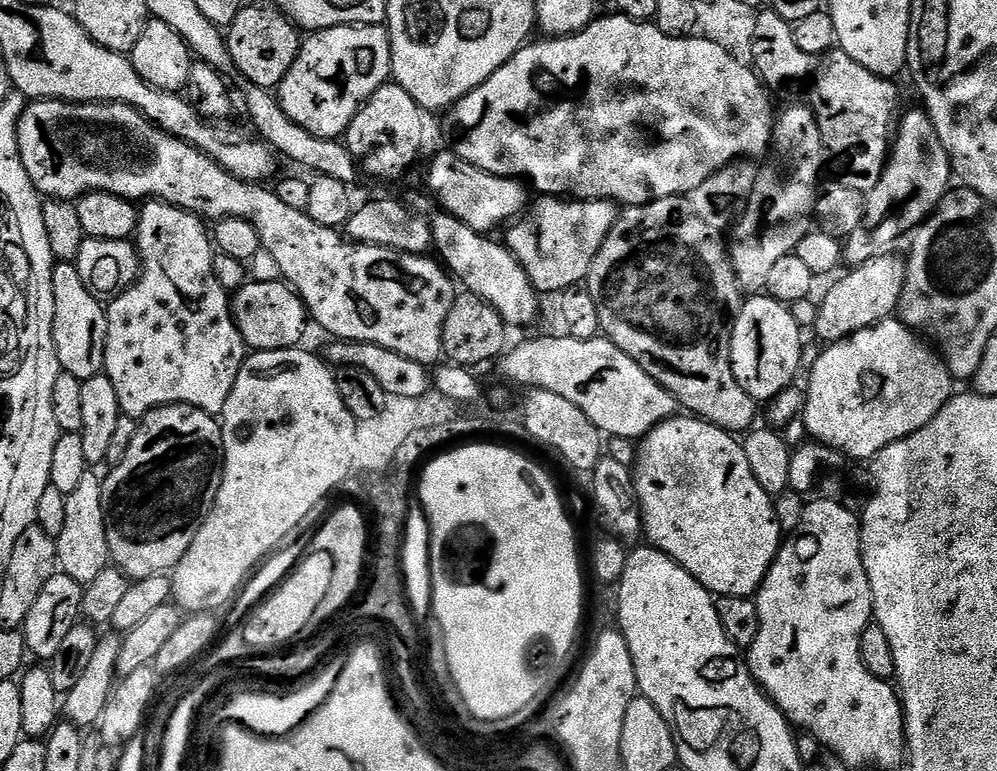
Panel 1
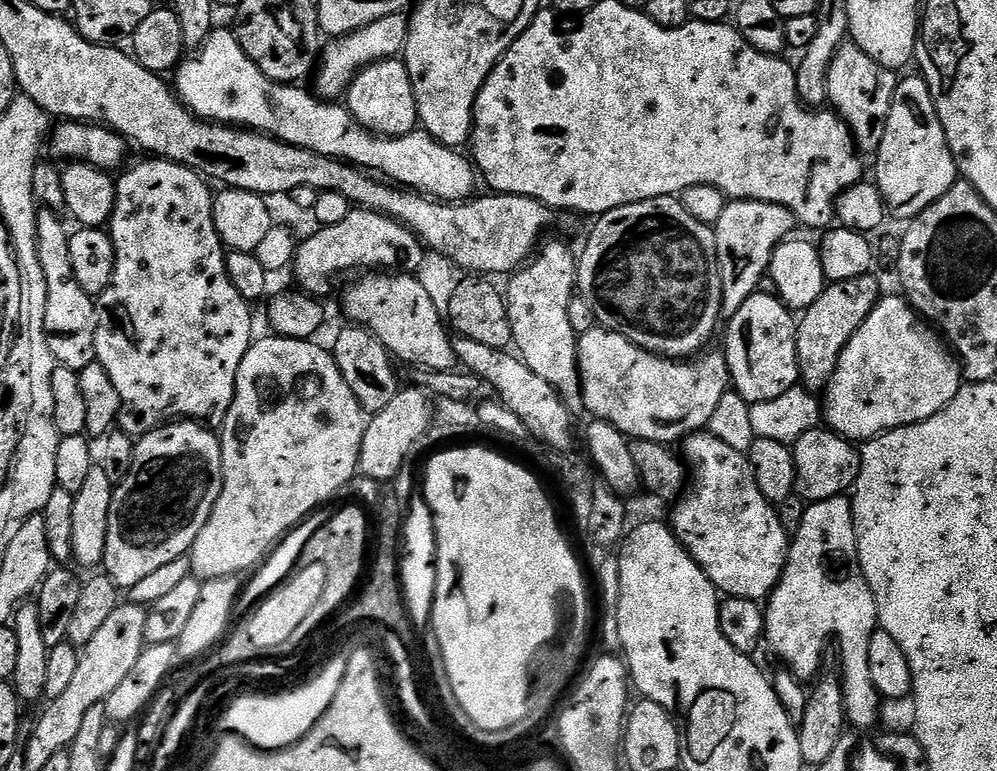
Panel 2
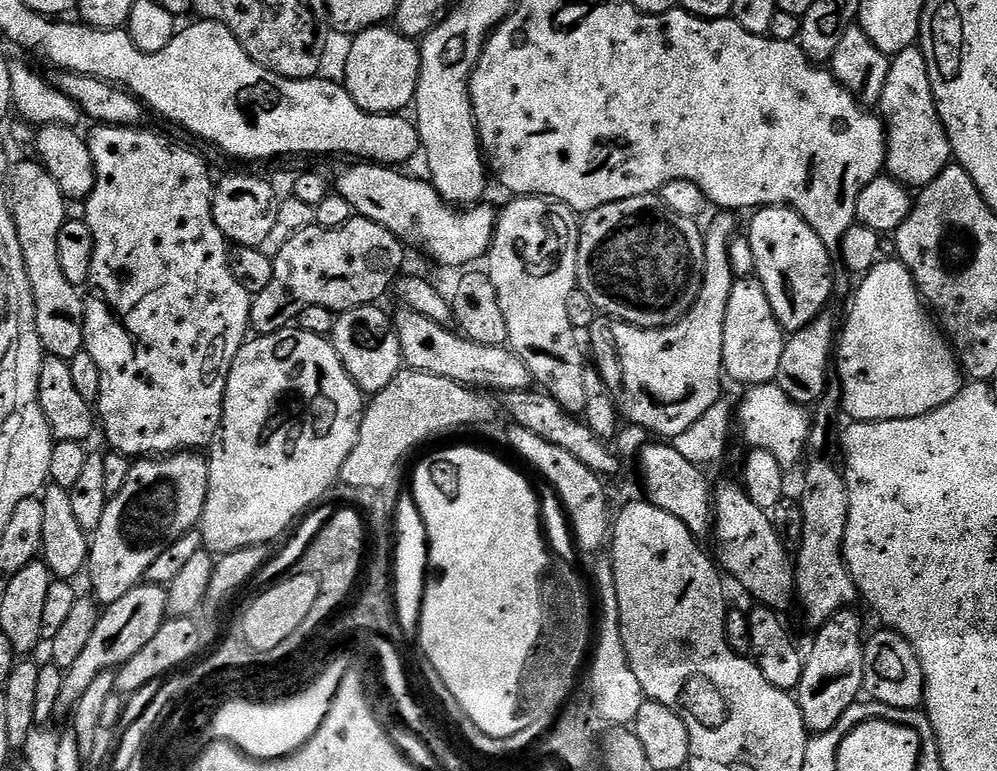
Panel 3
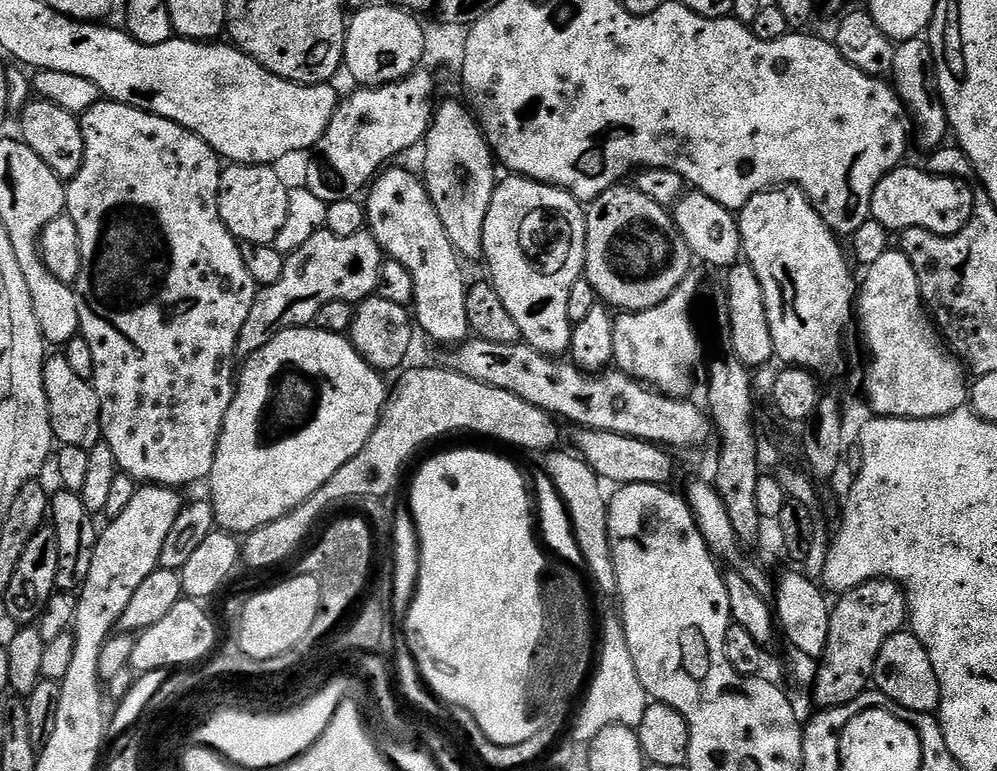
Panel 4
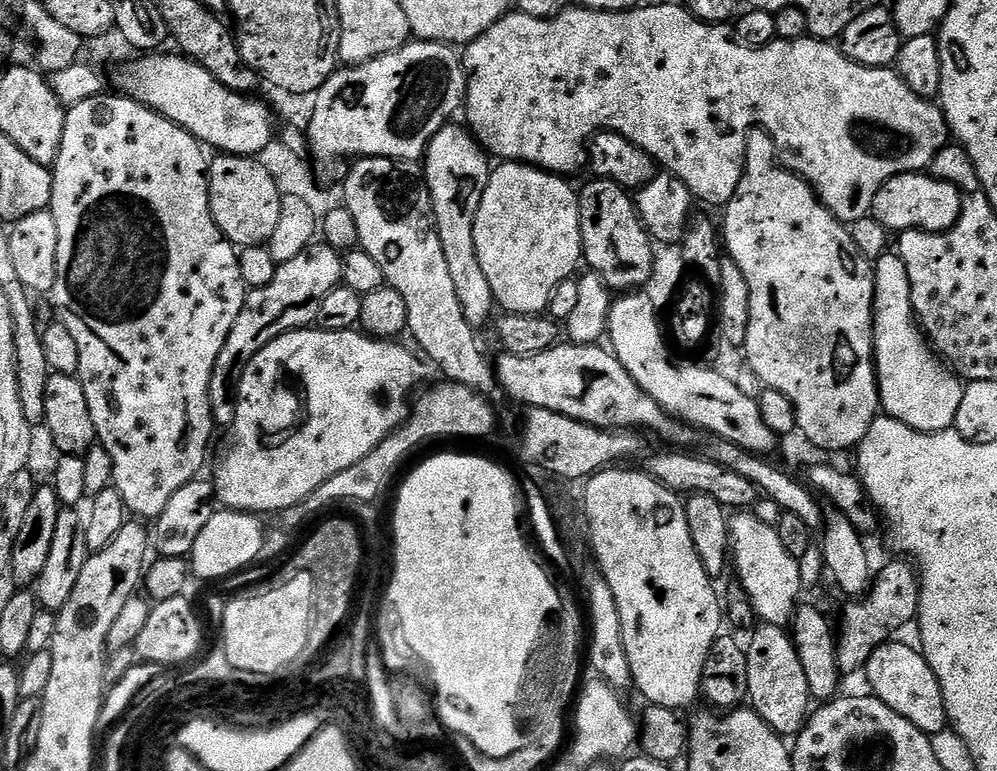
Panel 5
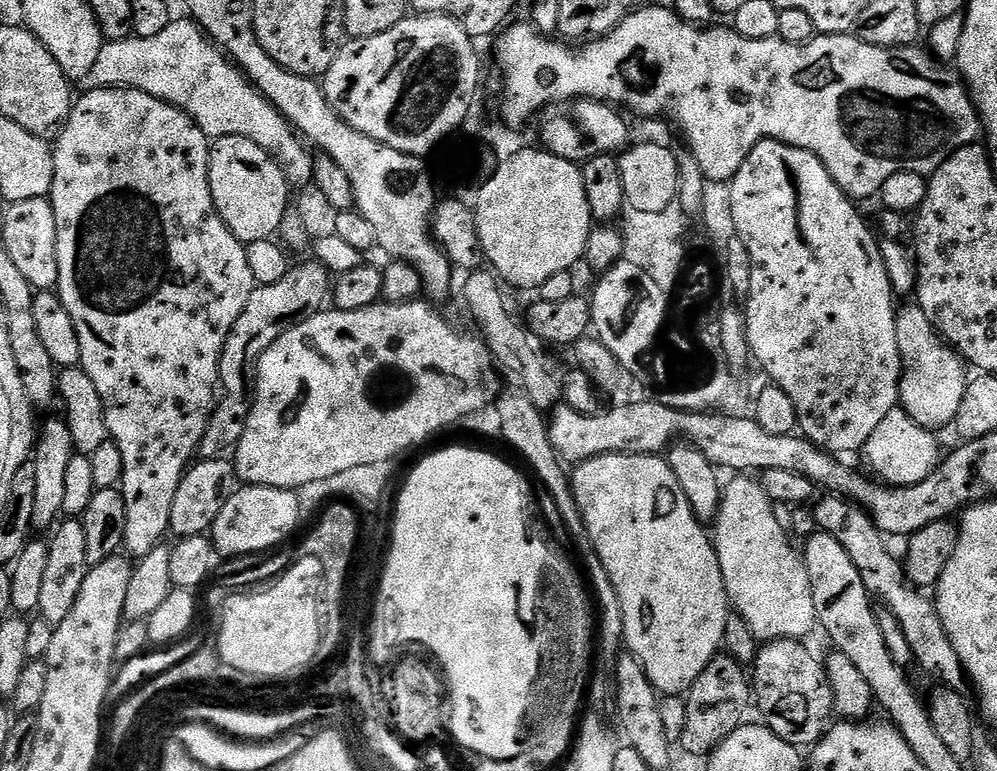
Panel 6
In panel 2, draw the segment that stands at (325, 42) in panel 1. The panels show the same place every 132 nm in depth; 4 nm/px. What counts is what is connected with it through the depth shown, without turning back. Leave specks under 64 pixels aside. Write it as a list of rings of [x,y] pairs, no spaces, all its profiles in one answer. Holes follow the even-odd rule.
[[[395,12],[386,14],[386,18],[378,18],[378,22],[370,22],[370,26],[351,32],[349,36],[329,39],[323,45],[318,57],[318,67],[314,72],[315,95],[325,102],[339,101],[352,85],[352,78],[356,73],[374,62],[397,59],[408,41],[408,22],[409,17],[404,12]]]

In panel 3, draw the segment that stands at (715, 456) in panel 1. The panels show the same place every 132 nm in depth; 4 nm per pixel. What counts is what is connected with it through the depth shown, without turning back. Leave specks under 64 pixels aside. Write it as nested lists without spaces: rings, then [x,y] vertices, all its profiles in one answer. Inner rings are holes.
[[[739,483],[736,484],[724,484],[719,489],[718,487],[714,492],[714,503],[715,503],[715,531],[718,533],[720,531],[720,560],[718,556],[718,564],[721,569],[725,573],[729,572],[730,575],[733,576],[734,579],[737,580],[738,583],[741,584],[742,587],[745,588],[746,591],[749,592],[750,595],[756,599],[756,602],[759,602],[761,605],[767,606],[771,609],[775,610],[783,610],[782,608],[786,607],[788,603],[793,603],[794,597],[796,596],[796,569],[794,567],[793,557],[790,555],[788,549],[783,548],[780,544],[780,539],[778,538],[778,534],[774,530],[774,526],[772,525],[771,515],[765,509],[759,508],[758,506],[754,506],[754,502],[749,498],[747,492],[744,491],[743,487]]]

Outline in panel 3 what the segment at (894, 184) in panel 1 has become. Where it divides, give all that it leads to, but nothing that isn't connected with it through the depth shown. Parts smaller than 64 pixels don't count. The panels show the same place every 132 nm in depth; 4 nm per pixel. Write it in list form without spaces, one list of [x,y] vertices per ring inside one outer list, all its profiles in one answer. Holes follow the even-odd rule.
[[[913,46],[902,52],[897,52],[891,57],[890,63],[892,69],[886,78],[886,90],[882,90],[882,98],[878,105],[879,111],[882,113],[882,119],[886,125],[886,172],[893,180],[897,180],[898,183],[903,184],[905,187],[921,188],[928,185],[930,181],[934,181],[938,174],[948,166],[952,158],[952,148],[949,145],[949,138],[944,128],[944,123],[941,122],[940,115],[938,114],[936,100],[933,98],[932,83],[928,74],[928,63],[926,62],[923,49],[918,46]]]

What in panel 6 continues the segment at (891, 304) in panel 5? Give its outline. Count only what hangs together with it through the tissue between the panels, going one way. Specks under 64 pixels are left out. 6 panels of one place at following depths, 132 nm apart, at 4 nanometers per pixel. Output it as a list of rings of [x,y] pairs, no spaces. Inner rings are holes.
[[[908,303],[896,313],[898,346],[903,364],[899,403],[918,426],[929,430],[944,428],[947,424],[949,427],[955,421],[958,406],[962,406],[970,376],[964,373],[966,364],[960,353],[937,332],[920,305]]]

